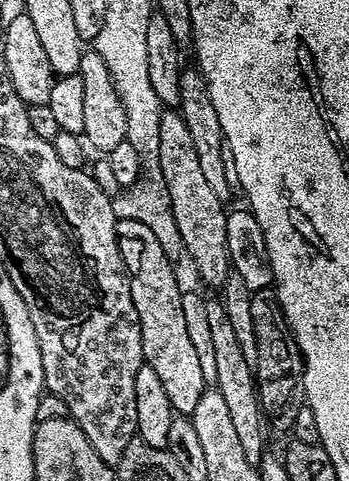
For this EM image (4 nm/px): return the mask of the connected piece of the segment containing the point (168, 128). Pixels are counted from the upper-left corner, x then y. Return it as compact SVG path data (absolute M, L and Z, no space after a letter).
M163 109L160 116L160 148L156 165L170 201L172 216L176 216L176 228L180 228L185 257L190 257L195 272L208 285L222 287L226 283L226 277L232 273L228 256L228 210L227 207L222 207L225 206L223 199L218 198L216 192L212 192L212 187L206 183L200 160L196 156L196 147L188 132L188 124L177 109Z

